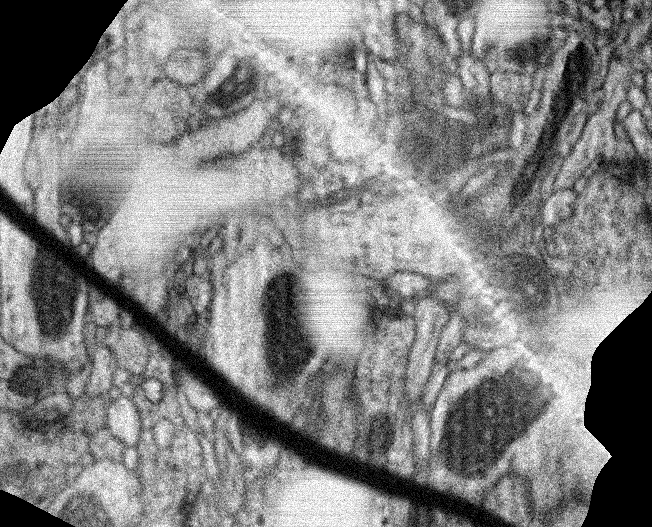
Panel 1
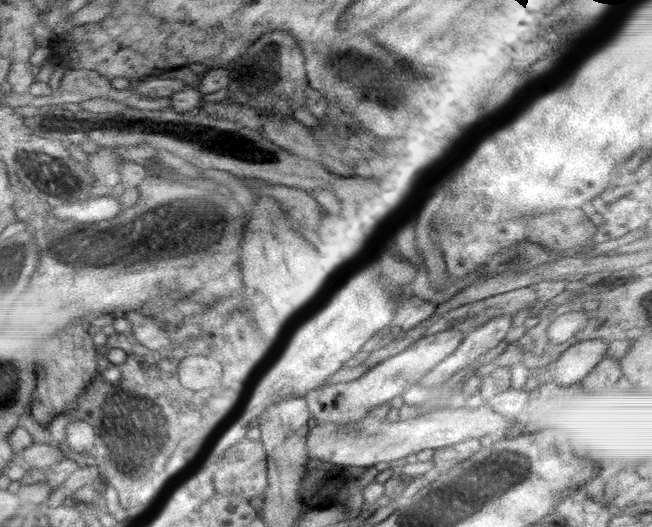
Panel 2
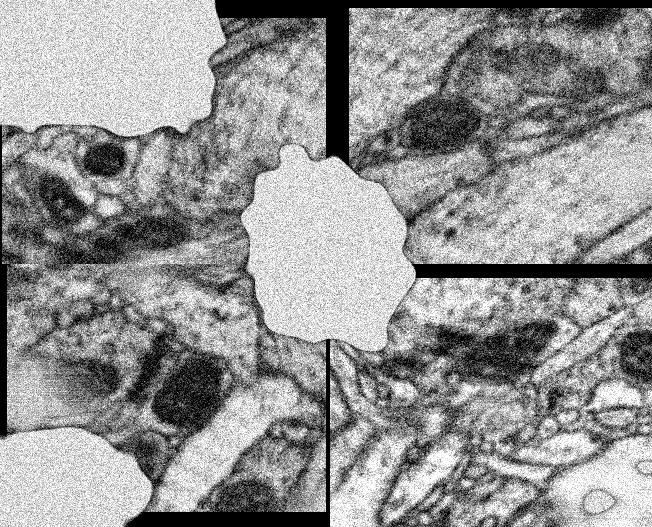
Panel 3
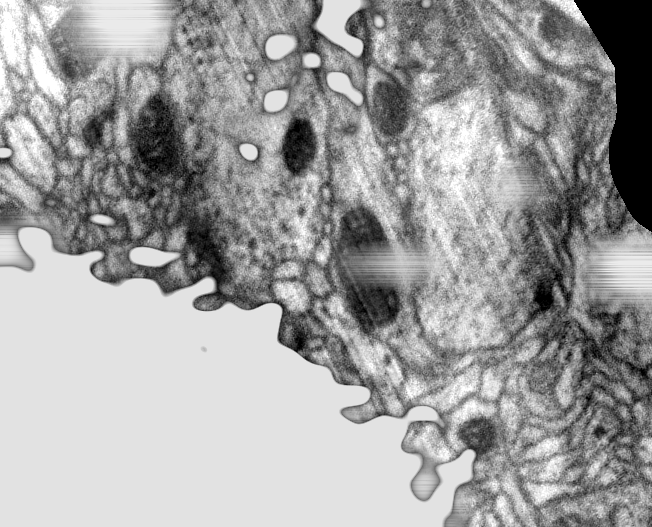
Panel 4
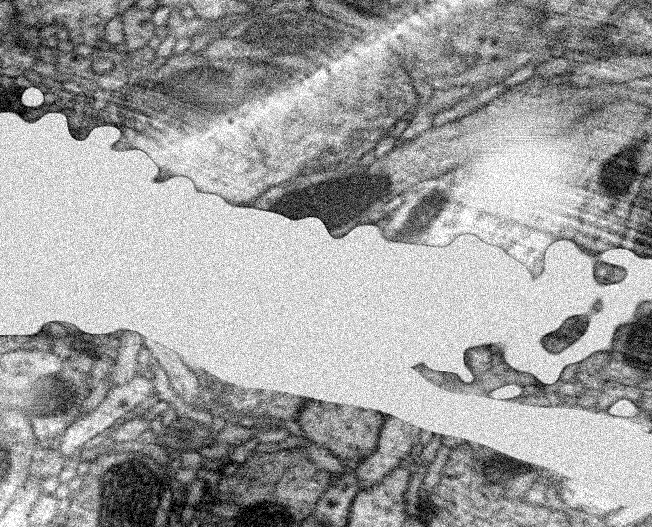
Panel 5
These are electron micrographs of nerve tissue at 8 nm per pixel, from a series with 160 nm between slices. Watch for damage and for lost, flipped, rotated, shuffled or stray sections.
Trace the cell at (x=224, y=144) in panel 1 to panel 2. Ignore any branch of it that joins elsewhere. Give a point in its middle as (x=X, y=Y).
(x=374, y=440)

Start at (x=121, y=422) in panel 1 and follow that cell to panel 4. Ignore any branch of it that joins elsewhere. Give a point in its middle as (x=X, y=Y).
(x=53, y=87)

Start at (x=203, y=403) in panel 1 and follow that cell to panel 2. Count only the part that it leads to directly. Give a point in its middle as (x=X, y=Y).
(x=479, y=341)

